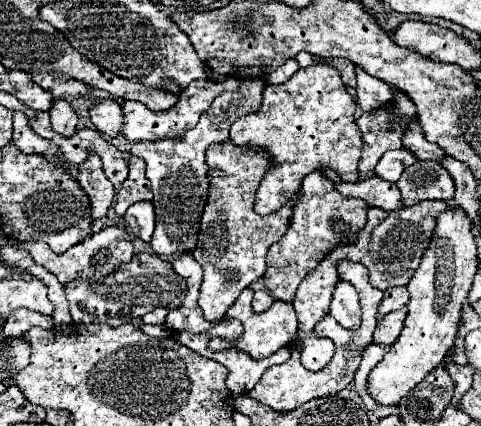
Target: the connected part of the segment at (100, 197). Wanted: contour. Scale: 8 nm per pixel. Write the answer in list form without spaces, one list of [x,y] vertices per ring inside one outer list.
[[[89,153],[87,159],[79,165],[77,181],[83,185],[83,191],[91,197],[93,219],[105,217],[109,207],[113,205],[115,187],[107,179],[107,175],[103,171],[103,163],[101,163],[101,159],[95,153]]]

